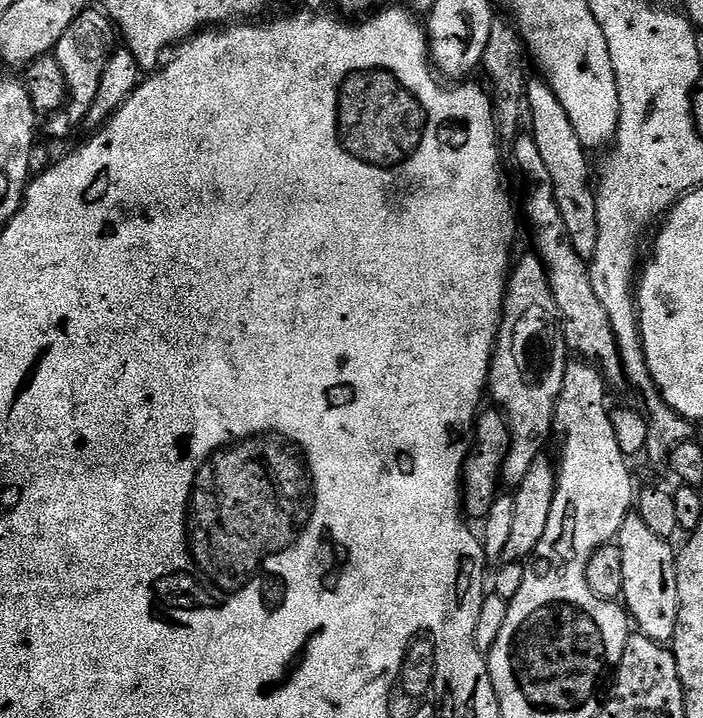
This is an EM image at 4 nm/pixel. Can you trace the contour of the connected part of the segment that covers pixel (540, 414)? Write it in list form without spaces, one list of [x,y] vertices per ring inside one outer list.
[[[527,255],[511,265],[504,316],[500,320],[496,349],[492,351],[492,368],[488,371],[487,391],[496,399],[495,407],[507,422],[514,422],[514,434],[509,434],[509,448],[502,467],[503,483],[509,486],[520,484],[526,478],[526,470],[530,470],[534,458],[542,455],[544,443],[553,435],[556,399],[570,362],[546,270],[536,255]]]

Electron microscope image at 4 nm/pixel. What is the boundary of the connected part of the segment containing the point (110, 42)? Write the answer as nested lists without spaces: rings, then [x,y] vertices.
[[[90,6],[85,12],[78,14],[74,22],[70,22],[66,34],[62,34],[54,53],[58,66],[62,68],[62,74],[68,83],[68,99],[65,100],[64,107],[47,117],[50,135],[68,136],[72,128],[78,127],[79,124],[83,125],[87,121],[90,106],[98,94],[102,70],[106,68],[106,62],[117,44],[117,29],[99,7]]]

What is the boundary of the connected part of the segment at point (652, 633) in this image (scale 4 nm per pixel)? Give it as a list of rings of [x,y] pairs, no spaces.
[[[635,514],[624,519],[614,543],[622,550],[622,604],[635,631],[659,644],[671,645],[678,622],[678,574],[673,545],[658,538]]]

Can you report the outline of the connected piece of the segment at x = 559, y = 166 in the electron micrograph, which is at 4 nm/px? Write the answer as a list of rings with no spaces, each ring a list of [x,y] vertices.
[[[542,78],[529,79],[524,89],[526,116],[532,119],[530,135],[542,153],[542,162],[546,162],[546,171],[550,182],[554,184],[554,198],[558,202],[558,214],[562,214],[562,223],[566,225],[566,234],[570,234],[570,246],[578,250],[582,259],[591,261],[598,250],[598,206],[594,187],[594,168],[588,165],[589,153],[578,142],[578,133],[562,106],[558,94]]]

